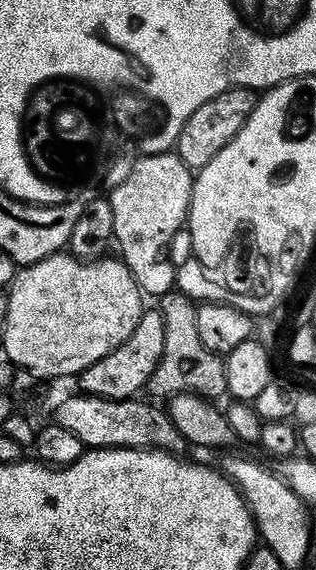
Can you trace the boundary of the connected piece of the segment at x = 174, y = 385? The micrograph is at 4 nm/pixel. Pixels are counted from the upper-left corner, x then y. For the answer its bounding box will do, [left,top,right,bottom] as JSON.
[146,289,227,401]

